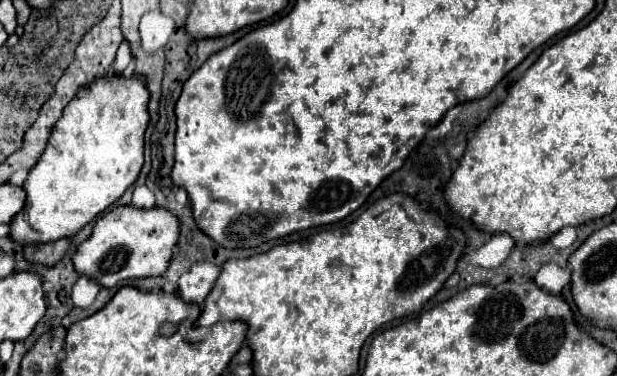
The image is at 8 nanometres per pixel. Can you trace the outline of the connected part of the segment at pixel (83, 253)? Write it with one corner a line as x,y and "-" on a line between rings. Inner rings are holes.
130,205
116,207
102,215
92,235
80,243
72,255
72,263
78,275
94,279
98,285
110,289
126,279
158,277
166,271
172,251
178,241
178,219
166,209
134,209

